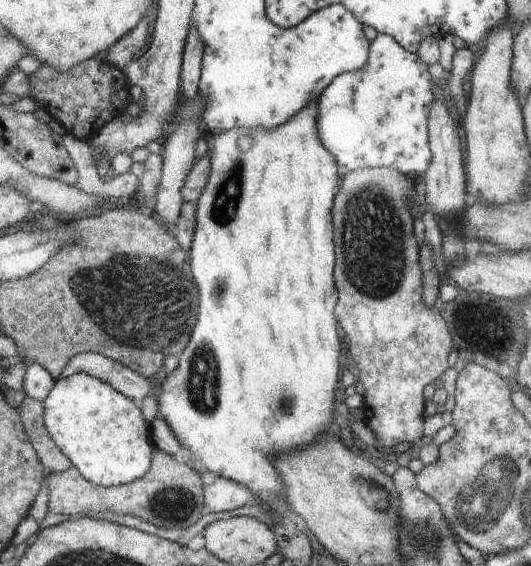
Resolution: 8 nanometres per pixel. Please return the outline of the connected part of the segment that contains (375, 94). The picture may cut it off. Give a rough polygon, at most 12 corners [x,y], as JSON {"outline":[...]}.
{"outline":[[390,35],[320,99],[348,170],[422,176],[428,65]]}

